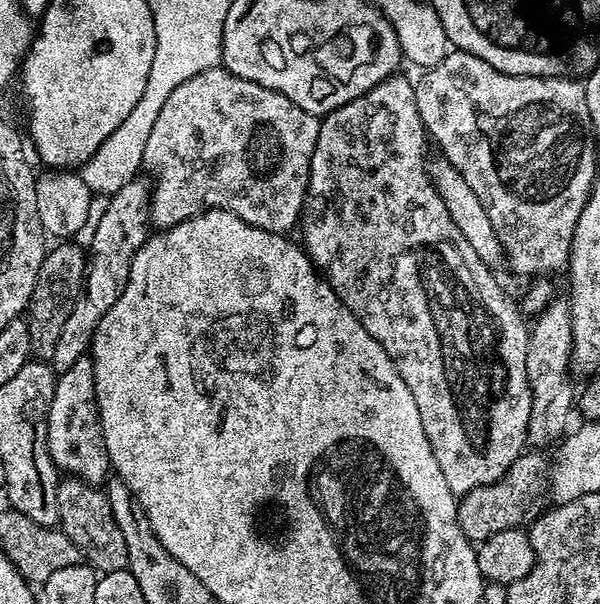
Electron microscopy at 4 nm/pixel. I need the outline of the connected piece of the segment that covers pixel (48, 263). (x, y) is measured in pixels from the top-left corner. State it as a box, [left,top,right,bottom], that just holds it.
[26,243,86,362]

